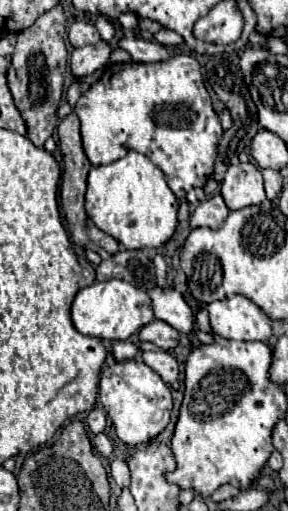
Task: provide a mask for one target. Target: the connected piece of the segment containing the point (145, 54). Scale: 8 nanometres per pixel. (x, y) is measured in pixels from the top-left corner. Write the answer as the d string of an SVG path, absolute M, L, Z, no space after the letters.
M139 36L119 40L119 48L127 50L131 54L131 58L137 62L165 62L173 56L165 46L161 46L157 42L143 40Z

